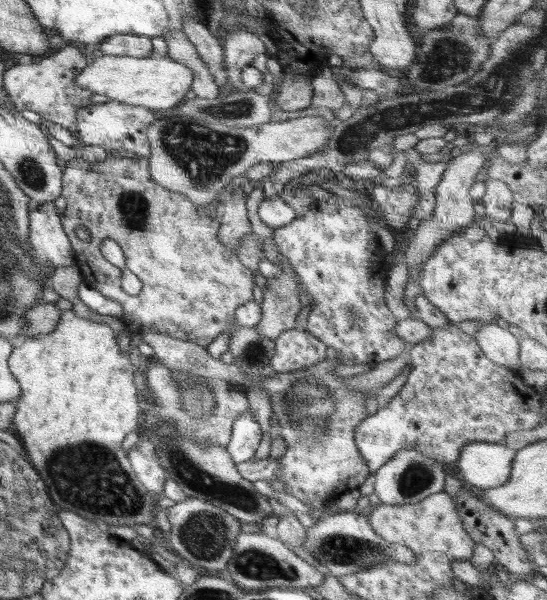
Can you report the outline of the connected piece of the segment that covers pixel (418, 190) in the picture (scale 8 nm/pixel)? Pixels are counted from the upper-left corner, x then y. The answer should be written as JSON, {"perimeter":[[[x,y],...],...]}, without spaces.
{"perimeter":[[[415,146],[404,151],[403,154],[407,158],[407,164],[410,164],[412,169],[410,178],[405,178],[401,184],[402,186],[411,184],[417,198],[419,198],[417,205],[413,207],[413,216],[419,220],[427,219],[435,210],[436,189],[449,164],[425,162],[422,159],[423,154],[415,150]]]}

